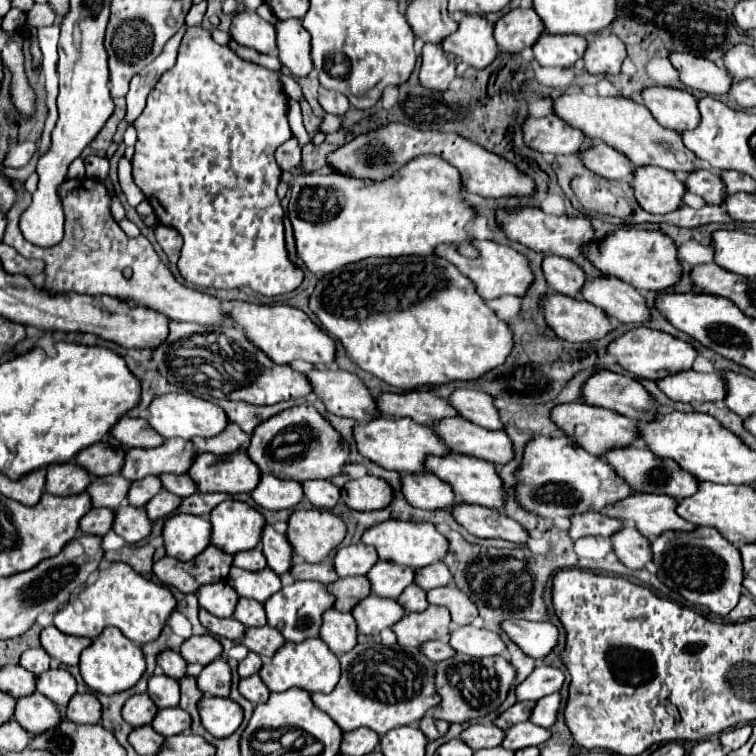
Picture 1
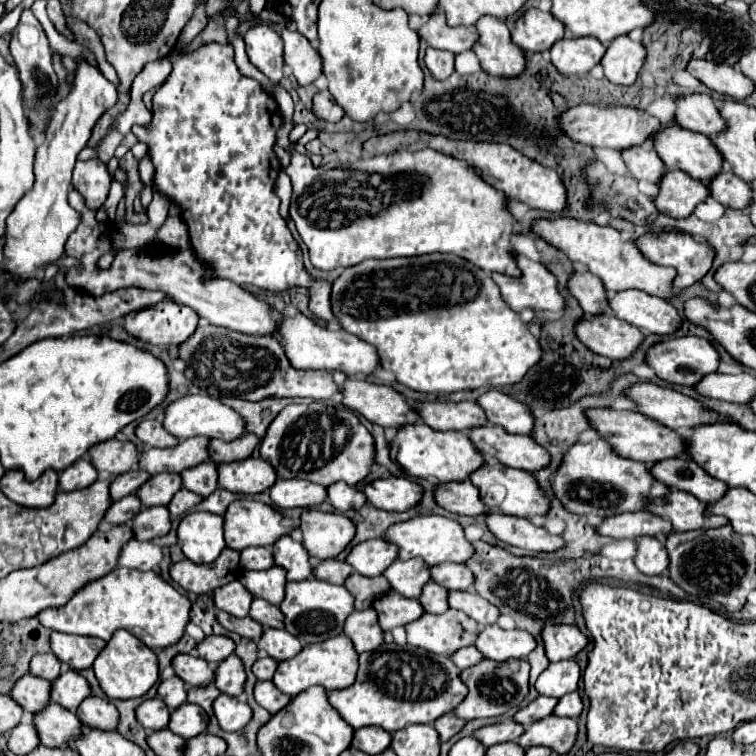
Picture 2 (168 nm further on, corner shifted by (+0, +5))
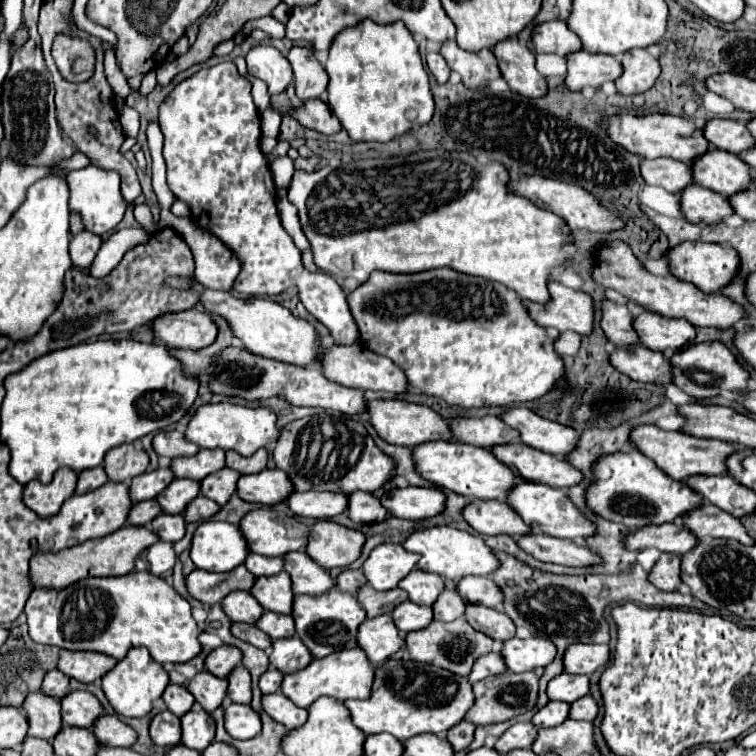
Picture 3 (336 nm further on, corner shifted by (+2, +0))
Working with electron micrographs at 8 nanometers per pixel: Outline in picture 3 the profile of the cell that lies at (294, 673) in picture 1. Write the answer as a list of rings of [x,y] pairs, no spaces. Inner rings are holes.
[[[352,648],[352,650],[334,652],[326,658],[314,658],[312,664],[306,666],[304,670],[286,674],[284,682],[282,682],[282,694],[288,696],[296,706],[308,708],[320,696],[330,696],[340,702],[350,700],[350,698],[366,700],[366,698],[370,698],[372,682],[374,682],[374,668],[372,668],[368,656],[360,648]]]

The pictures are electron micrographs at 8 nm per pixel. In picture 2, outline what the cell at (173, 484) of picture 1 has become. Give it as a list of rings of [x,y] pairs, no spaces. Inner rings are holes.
[[[212,461],[200,463],[188,471],[182,471],[180,477],[182,477],[184,489],[202,497],[210,495],[218,487],[218,471],[216,471],[216,463]]]

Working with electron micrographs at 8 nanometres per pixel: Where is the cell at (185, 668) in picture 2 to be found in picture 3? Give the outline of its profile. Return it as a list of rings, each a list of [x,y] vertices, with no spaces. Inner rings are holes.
[[[198,672],[190,682],[188,690],[194,694],[196,702],[206,710],[214,712],[226,698],[228,682],[224,678],[216,678],[210,672]]]

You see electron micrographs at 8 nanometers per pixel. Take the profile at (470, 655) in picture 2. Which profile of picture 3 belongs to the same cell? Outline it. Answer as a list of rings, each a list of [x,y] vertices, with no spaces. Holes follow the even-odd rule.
[[[490,652],[490,654],[476,660],[468,680],[470,680],[470,684],[474,684],[474,682],[484,680],[488,676],[500,676],[502,672],[506,672],[506,664],[504,664],[500,652]]]

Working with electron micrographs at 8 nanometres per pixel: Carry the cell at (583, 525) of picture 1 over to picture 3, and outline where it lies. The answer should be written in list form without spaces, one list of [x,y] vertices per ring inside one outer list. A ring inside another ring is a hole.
[[[682,522],[640,528],[632,532],[626,540],[628,550],[656,548],[660,552],[670,552],[670,554],[680,554],[680,556],[690,552],[696,544],[698,544],[698,538]]]

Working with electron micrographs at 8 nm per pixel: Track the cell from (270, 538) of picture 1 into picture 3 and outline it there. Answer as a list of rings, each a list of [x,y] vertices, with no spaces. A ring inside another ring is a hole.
[[[288,552],[284,558],[284,570],[292,578],[294,596],[320,596],[334,588],[334,578],[328,570],[318,566],[306,552]]]

